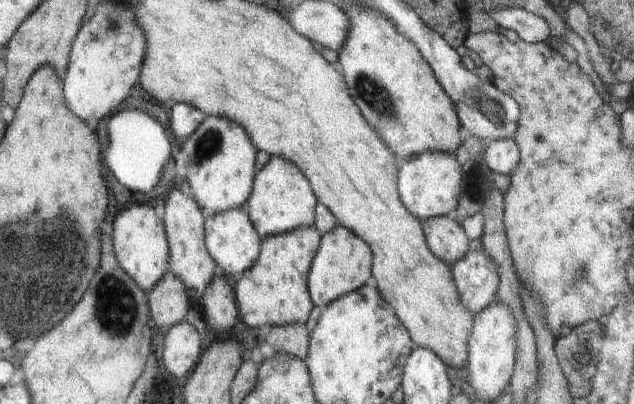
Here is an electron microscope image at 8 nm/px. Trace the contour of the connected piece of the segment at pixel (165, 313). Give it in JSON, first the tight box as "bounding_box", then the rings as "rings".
{"bounding_box":[148,273,191,332],"rings":[[[166,273],[148,293],[149,317],[163,332],[184,320],[191,307],[189,292],[180,278]]]}

